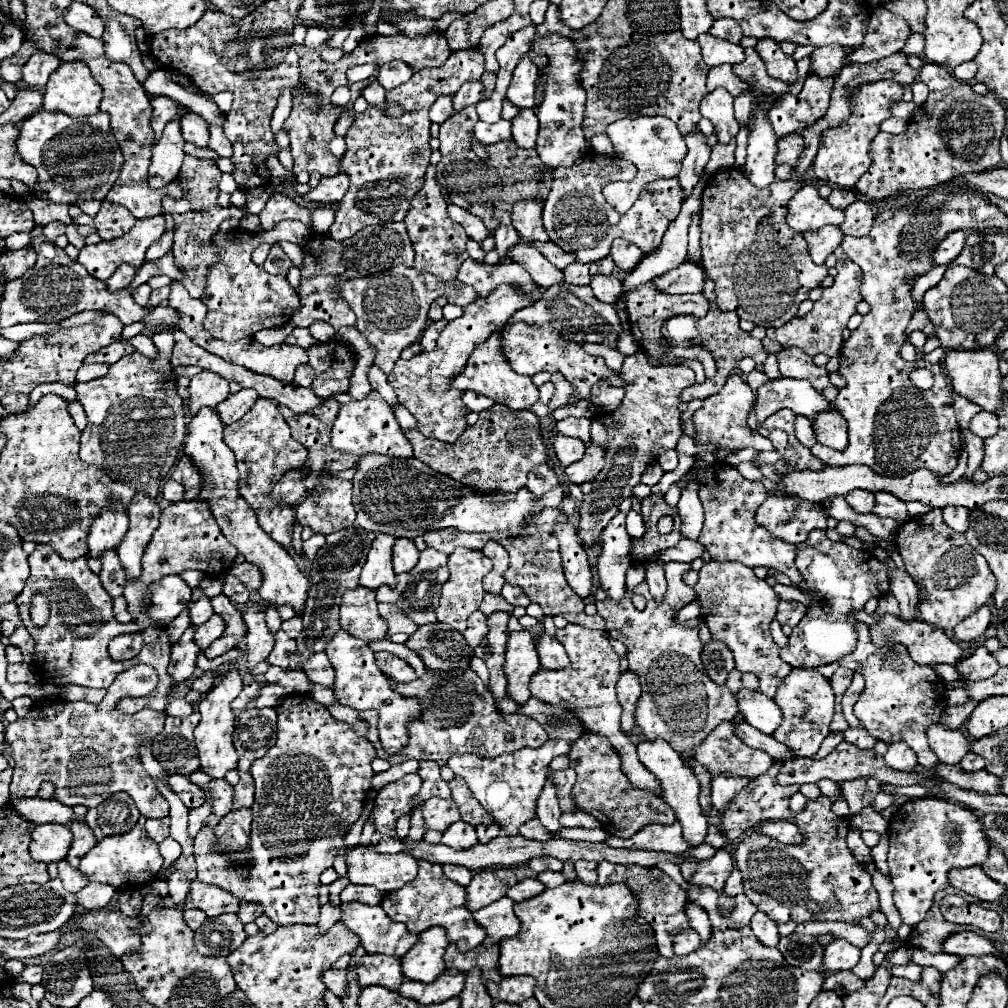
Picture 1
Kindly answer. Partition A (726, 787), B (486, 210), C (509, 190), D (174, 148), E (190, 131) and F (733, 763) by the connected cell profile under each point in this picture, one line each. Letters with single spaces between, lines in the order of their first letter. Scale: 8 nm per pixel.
A
B C
D
E
F

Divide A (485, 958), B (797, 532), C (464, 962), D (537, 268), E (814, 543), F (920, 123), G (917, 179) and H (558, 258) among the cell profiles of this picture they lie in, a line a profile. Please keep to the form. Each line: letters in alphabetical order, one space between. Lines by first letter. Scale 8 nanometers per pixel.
A C
B
D
E
F G
H

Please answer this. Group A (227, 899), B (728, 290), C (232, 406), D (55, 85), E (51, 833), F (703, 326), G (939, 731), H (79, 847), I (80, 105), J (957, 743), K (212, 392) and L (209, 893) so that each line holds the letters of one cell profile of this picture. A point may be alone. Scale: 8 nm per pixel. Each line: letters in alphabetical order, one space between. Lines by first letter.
A L
B
C
D I
E
F
G J
H
K

